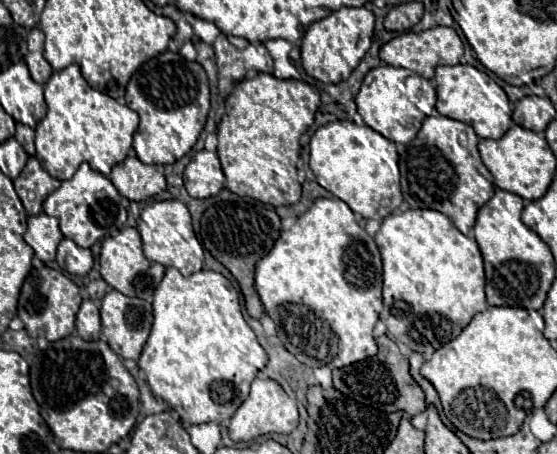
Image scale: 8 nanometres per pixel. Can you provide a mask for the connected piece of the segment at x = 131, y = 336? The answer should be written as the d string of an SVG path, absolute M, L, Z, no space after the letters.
M118 290L108 292L102 298L102 334L108 342L108 346L124 360L138 360L142 350L144 350L144 342L148 340L148 334L152 330L152 304L140 298L130 298L120 294Z

